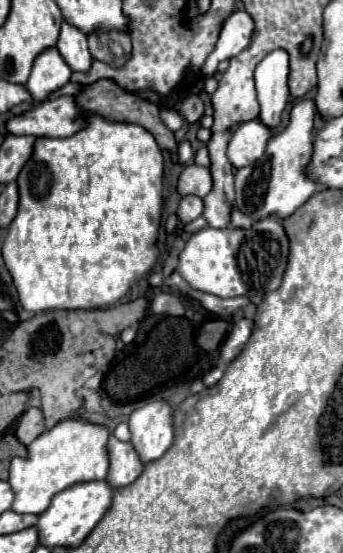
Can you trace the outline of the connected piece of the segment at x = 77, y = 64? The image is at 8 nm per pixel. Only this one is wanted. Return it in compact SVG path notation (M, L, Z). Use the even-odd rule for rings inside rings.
M62 21L56 47L72 71L88 71L90 69L92 55L88 51L86 35L78 27L70 25L68 21Z

